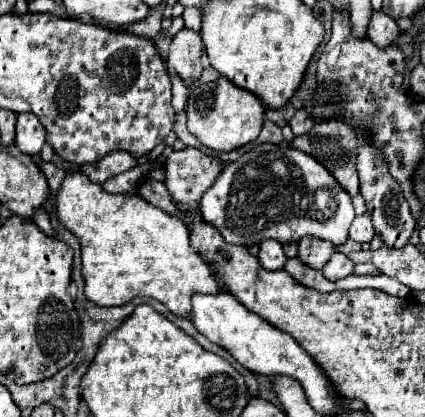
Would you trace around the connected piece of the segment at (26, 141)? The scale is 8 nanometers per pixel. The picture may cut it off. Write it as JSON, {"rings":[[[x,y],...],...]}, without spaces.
{"rings":[[[18,114],[16,122],[16,146],[26,154],[38,154],[42,150],[42,144],[46,142],[46,130],[34,114]]]}

